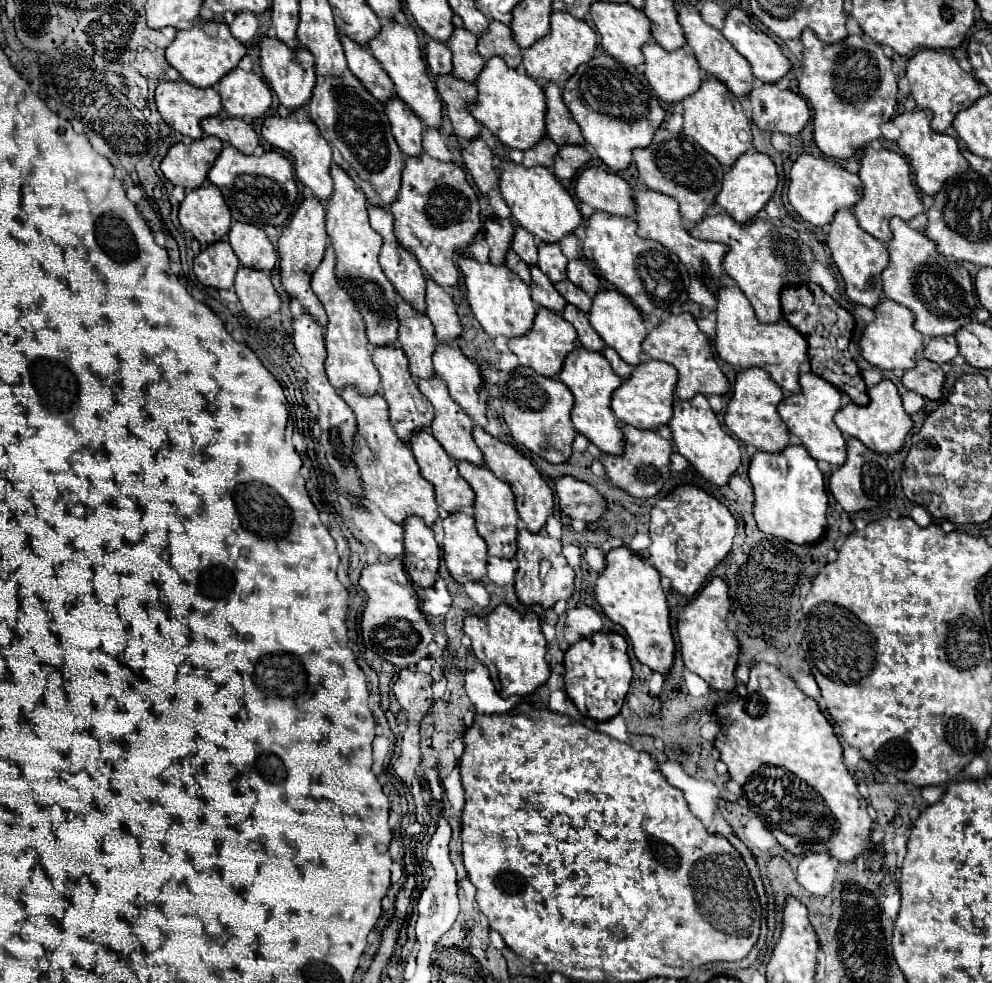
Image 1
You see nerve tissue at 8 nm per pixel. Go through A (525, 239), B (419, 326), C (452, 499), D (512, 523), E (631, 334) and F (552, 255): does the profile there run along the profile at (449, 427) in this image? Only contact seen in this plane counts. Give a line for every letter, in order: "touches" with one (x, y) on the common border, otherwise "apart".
A: apart
B: touches (425, 377)
C: touches (440, 445)
D: touches (470, 462)
E: apart
F: apart

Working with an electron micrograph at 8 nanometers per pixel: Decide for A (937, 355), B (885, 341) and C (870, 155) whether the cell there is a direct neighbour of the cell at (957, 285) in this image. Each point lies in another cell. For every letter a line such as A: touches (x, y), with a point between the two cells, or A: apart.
A: touches (938, 336)
B: touches (909, 311)
C: touches (890, 227)

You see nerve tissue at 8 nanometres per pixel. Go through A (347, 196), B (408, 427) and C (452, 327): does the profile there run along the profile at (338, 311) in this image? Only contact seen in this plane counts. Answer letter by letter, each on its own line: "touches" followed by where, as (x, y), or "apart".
A: touches (350, 295)
B: touches (376, 369)
C: apart

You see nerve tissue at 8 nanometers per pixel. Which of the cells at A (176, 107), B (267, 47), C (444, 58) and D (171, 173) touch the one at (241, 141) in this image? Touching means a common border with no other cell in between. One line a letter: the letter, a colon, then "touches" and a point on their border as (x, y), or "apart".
A: touches (203, 118)
B: apart
C: apart
D: touches (215, 136)

